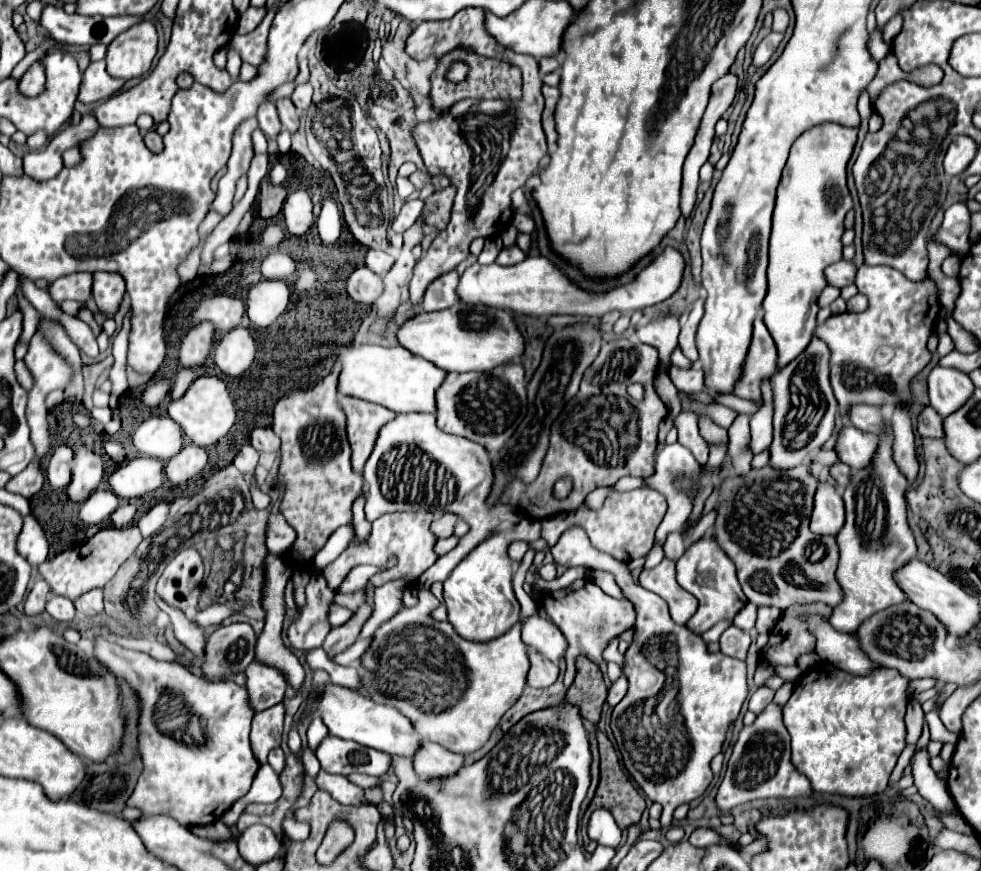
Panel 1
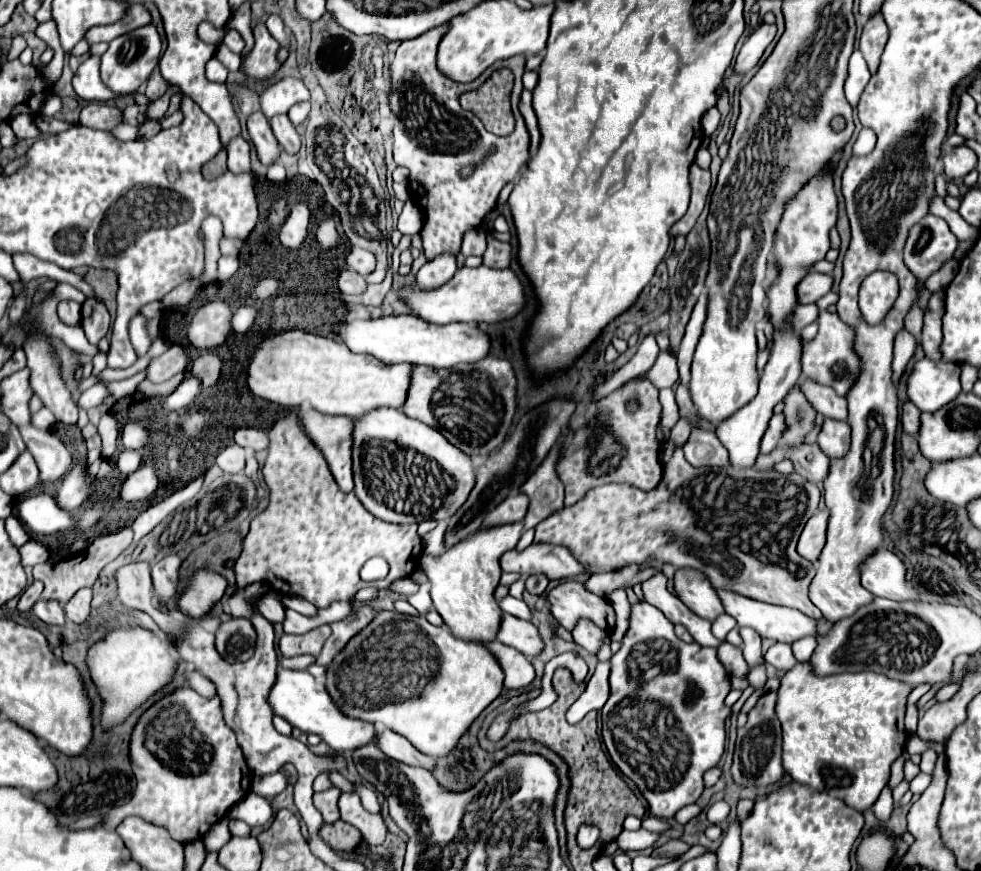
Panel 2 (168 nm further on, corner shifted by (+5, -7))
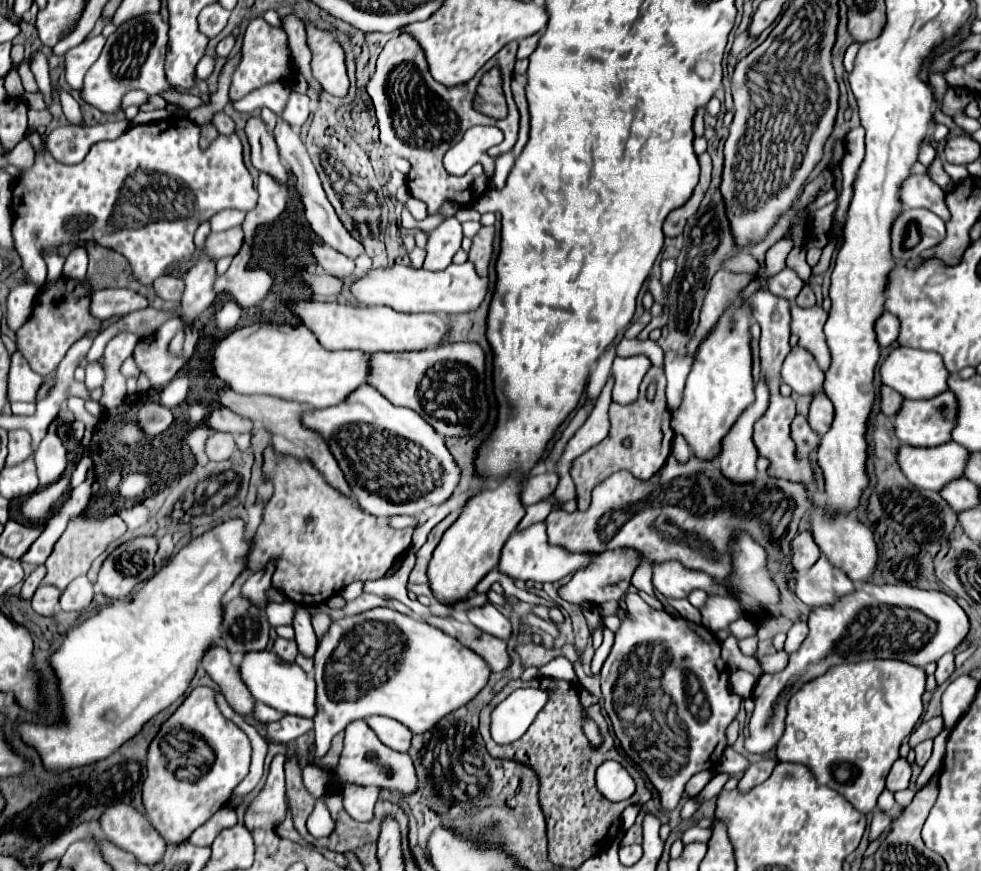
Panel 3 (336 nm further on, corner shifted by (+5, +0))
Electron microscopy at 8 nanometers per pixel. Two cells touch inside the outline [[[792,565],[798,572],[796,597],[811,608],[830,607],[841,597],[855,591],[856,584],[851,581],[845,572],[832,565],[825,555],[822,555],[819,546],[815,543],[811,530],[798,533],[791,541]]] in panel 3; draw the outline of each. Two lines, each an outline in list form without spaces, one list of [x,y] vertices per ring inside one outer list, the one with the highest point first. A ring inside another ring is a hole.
[[[811,530],[798,533],[791,541],[792,565],[798,574],[808,571],[817,559],[821,556],[821,551],[815,543]]]
[[[821,554],[808,571],[798,574],[796,597],[811,608],[830,607],[855,588],[854,581]]]

